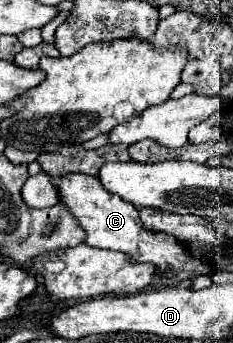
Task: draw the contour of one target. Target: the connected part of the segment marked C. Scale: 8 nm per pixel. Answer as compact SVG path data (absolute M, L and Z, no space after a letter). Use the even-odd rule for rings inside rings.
M73 173L73 177L63 177L63 181L59 183L59 195L61 203L75 213L81 227L85 229L87 245L123 251L139 263L153 263L157 267L157 275L165 275L177 281L191 281L197 275L213 273L213 267L207 261L201 261L201 257L193 257L185 245L173 239L173 235L145 229L137 209L131 203L117 197L115 193L105 191L97 177L85 177L79 173Z

